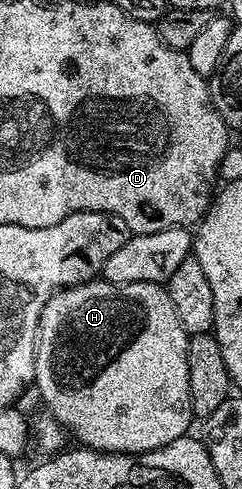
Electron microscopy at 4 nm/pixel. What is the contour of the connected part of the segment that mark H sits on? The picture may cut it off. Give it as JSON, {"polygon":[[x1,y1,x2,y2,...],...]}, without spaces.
{"polygon":[[93,280,81,286,66,286,57,289,52,299,42,308,38,320,38,332,34,344,34,390,40,393,44,401,43,409,58,420,69,435,77,438,81,447,89,450,100,450,104,454,145,454,151,450,162,448,174,440,185,437,194,423,192,405,190,404,190,368,188,367,189,335,182,328,182,320,178,320,178,312,174,312,174,304,170,304,170,296,163,285,155,282,142,284,122,284,115,286,113,282]]}

